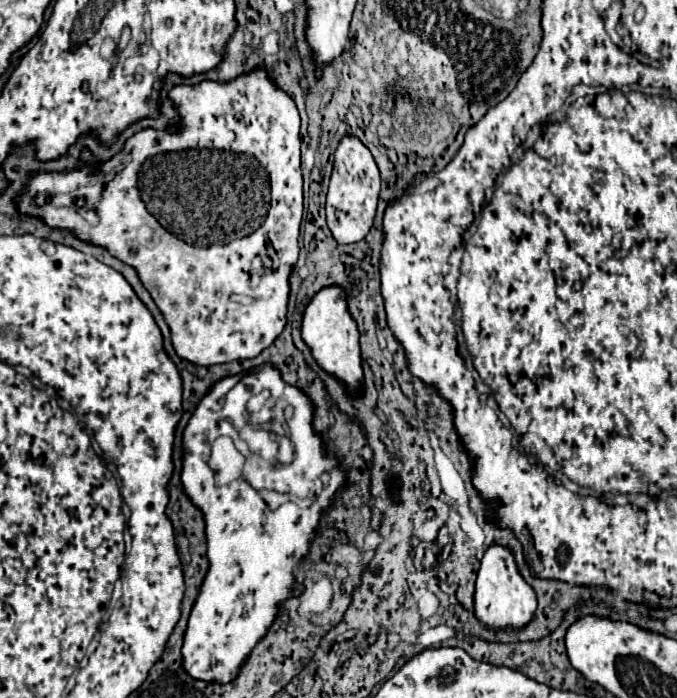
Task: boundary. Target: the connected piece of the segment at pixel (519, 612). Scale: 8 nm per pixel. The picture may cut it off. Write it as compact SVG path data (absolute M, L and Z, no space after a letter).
M490 546L482 558L482 566L476 578L476 592L474 592L474 614L476 618L492 630L504 628L524 628L532 622L536 612L536 594L532 586L524 582L520 576L514 556L506 546Z

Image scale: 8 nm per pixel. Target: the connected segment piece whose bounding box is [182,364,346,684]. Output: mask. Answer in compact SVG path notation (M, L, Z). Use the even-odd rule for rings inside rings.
M262 366L262 370L252 370L252 372L242 372L242 374L238 374L238 376L226 376L226 378L222 378L220 382L216 382L210 390L208 390L208 394L202 398L202 402L198 404L198 408L194 410L194 414L192 414L192 418L190 418L190 422L188 422L188 426L186 426L186 430L184 430L184 470L182 470L182 484L184 484L184 490L186 490L186 494L192 498L192 502L204 512L204 520L206 520L206 544L208 544L208 560L210 560L210 570L208 570L208 574L206 574L206 578L204 578L204 582L202 582L202 590L200 590L200 596L198 596L198 600L196 600L196 604L194 604L194 608L192 608L192 614L190 614L190 620L188 620L188 630L186 630L186 636L184 636L184 646L182 646L182 656L184 656L184 668L186 668L186 672L192 676L192 678L198 678L198 680L208 680L208 682L230 682L232 678L236 678L238 676L238 672L240 672L240 666L246 662L246 658L248 658L248 654L252 652L252 648L256 646L256 642L266 634L266 630L272 626L272 620L274 620L274 616L276 616L276 604L278 602L282 602L282 600L286 600L286 598L290 598L290 596L294 596L294 594L300 594L300 590L302 590L302 586L300 584L296 584L294 582L294 576L292 576L292 572L294 572L294 566L300 562L300 558L304 558L304 554L308 552L308 544L310 544L310 540L314 538L314 532L318 530L318 520L320 520L320 512L324 512L324 510L328 510L330 506L332 506L332 502L334 502L334 492L338 492L340 488L344 488L346 486L346 474L344 474L344 470L340 468L340 464L338 464L338 460L336 458L332 458L332 456L328 456L326 452L324 452L324 444L322 444L322 436L316 436L316 434L312 434L312 414L314 414L314 410L312 410L312 402L298 390L298 388L294 388L294 386L290 386L290 384L286 384L282 378L280 378L280 372L276 370L276 368L272 368L272 366ZM264 390L268 390L268 394L270 394L270 398L266 400L266 410L264 410L264 416L262 416L262 424L260 424L260 428L264 428L264 430L268 430L270 432L270 436L272 438L276 438L278 442L280 442L280 452L282 452L282 468L278 468L278 470L272 470L268 464L264 466L262 462L252 462L250 460L250 452L246 452L246 442L244 440L240 440L238 438L238 428L242 428L242 426L246 426L248 424L248 418L246 418L246 402L254 396L254 394L260 394L260 392L264 392ZM282 432L290 432L290 434L294 434L296 432L296 436L290 436L292 440L282 440ZM218 436L230 436L232 440L234 440L234 444L236 444L236 448L250 460L250 462L246 462L244 464L244 468L242 468L242 478L238 478L238 480L232 480L230 484L224 484L224 486L218 486L216 484L216 470L212 470L210 468L210 464L208 464L208 458L210 458L210 448L212 448L212 442L218 438ZM262 490L282 490L282 492L286 492L288 496L294 496L294 498L298 498L298 502L286 502L286 504L282 504L280 508L276 508L276 510L270 510L268 508L268 504L264 502L264 498L262 498Z

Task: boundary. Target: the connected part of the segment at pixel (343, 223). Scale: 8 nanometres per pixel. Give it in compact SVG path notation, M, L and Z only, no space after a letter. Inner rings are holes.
M344 136L334 152L334 168L326 194L326 222L338 244L352 244L362 240L376 216L380 194L380 172L372 152L356 136Z

